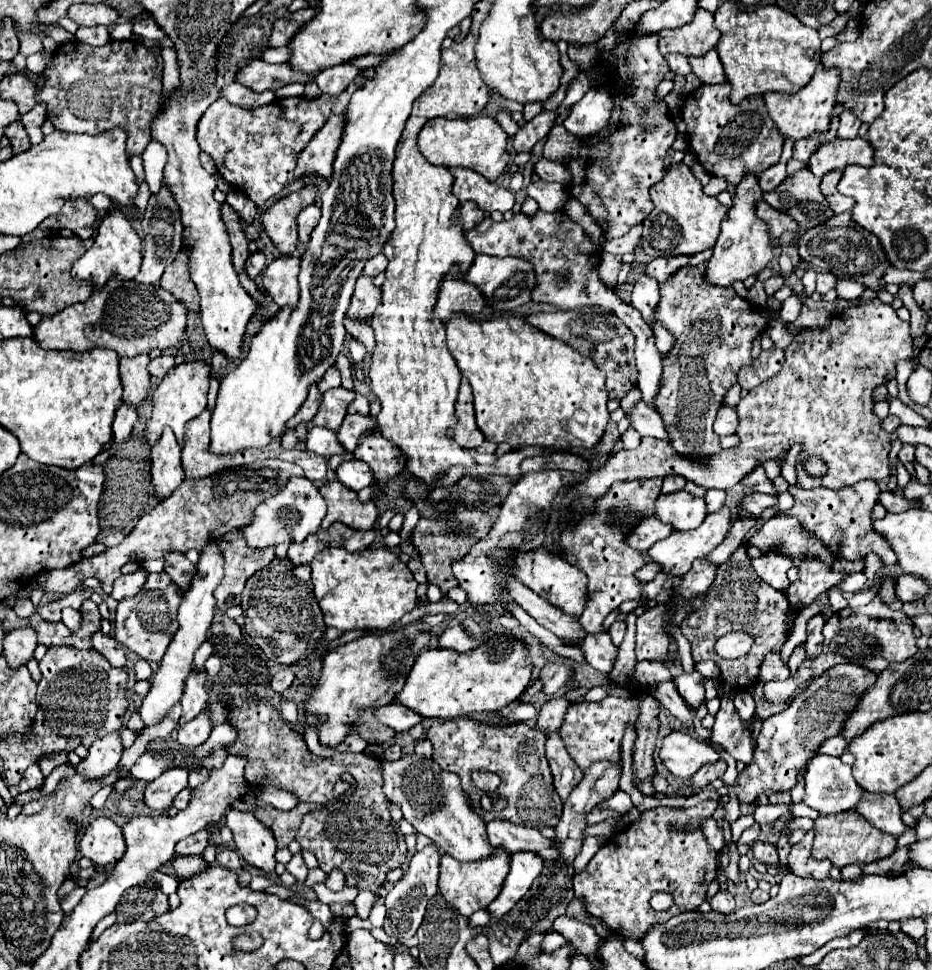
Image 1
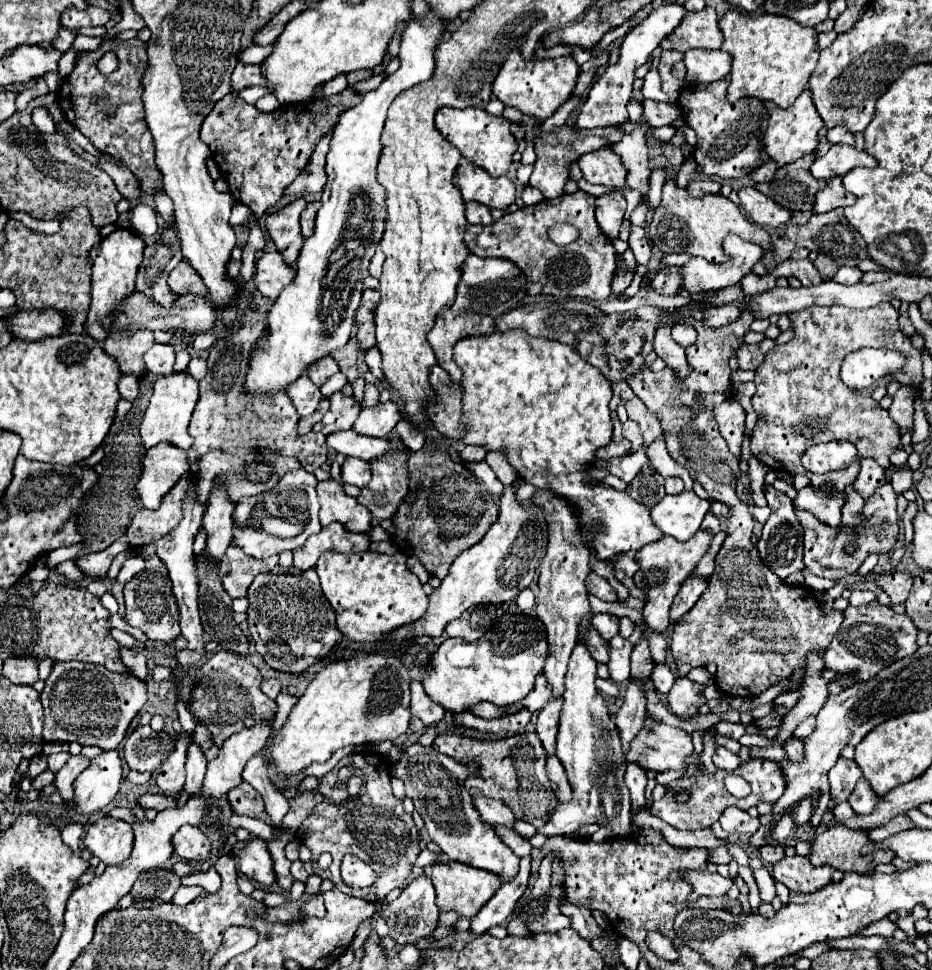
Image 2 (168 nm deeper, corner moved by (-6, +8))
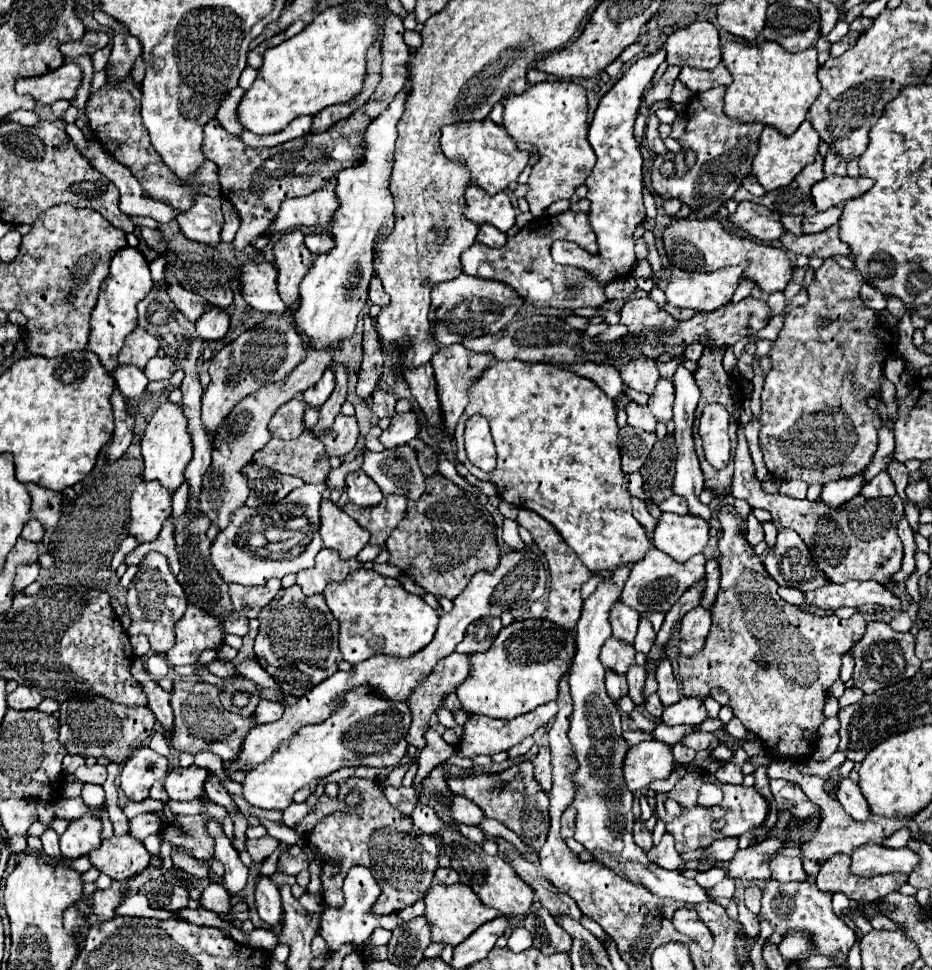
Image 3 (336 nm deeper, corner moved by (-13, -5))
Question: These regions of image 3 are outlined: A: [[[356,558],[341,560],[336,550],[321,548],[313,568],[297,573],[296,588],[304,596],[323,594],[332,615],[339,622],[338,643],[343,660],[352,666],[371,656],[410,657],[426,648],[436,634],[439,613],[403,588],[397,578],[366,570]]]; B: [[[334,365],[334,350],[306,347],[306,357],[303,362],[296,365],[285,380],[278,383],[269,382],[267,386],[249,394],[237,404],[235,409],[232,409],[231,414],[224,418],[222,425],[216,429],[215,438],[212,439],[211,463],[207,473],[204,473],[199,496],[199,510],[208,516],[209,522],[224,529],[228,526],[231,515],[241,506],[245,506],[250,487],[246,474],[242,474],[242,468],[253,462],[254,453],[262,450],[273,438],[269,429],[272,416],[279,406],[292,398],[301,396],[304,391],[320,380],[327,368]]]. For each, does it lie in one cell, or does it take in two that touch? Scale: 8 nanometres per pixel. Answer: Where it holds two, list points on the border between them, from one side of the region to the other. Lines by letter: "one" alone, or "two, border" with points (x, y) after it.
A: two, border (362, 567), (352, 571), (342, 581), (331, 581), (324, 588), (323, 593)
B: one

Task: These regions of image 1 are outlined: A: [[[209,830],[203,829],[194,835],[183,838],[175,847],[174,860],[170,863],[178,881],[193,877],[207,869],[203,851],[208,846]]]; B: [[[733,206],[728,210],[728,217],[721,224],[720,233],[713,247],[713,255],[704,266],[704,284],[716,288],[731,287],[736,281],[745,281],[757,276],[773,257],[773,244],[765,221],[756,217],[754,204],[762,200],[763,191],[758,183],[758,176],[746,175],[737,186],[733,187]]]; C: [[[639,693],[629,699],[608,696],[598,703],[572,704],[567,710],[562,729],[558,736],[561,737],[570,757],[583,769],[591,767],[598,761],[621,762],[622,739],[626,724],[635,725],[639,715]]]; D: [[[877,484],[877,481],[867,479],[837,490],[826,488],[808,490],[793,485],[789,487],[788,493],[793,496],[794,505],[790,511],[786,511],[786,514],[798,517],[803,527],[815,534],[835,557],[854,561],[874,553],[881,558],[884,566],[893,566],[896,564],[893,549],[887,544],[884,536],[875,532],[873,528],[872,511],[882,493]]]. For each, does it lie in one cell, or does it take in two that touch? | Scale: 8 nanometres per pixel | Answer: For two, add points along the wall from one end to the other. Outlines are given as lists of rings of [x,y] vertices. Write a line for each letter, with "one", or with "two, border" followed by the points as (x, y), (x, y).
A: two, border (174, 856), (188, 855), (201, 856)
B: one
C: one
D: one

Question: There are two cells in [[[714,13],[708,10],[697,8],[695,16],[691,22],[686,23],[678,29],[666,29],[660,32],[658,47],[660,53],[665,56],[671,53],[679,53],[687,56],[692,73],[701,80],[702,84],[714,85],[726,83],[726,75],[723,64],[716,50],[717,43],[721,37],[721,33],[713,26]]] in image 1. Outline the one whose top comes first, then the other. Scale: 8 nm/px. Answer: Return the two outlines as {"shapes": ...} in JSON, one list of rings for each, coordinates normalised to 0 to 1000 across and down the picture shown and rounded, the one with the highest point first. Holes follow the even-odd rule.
{"shapes":[[[[748,8],[741,23],[727,30],[715,30],[708,33],[706,48],[714,58],[720,55],[742,59],[753,59],[762,51],[768,49],[774,34],[765,27],[766,13]]],[[[768,49],[762,51],[753,59],[738,60],[742,75],[752,82],[753,87],[766,88],[779,86],[776,66]]]]}

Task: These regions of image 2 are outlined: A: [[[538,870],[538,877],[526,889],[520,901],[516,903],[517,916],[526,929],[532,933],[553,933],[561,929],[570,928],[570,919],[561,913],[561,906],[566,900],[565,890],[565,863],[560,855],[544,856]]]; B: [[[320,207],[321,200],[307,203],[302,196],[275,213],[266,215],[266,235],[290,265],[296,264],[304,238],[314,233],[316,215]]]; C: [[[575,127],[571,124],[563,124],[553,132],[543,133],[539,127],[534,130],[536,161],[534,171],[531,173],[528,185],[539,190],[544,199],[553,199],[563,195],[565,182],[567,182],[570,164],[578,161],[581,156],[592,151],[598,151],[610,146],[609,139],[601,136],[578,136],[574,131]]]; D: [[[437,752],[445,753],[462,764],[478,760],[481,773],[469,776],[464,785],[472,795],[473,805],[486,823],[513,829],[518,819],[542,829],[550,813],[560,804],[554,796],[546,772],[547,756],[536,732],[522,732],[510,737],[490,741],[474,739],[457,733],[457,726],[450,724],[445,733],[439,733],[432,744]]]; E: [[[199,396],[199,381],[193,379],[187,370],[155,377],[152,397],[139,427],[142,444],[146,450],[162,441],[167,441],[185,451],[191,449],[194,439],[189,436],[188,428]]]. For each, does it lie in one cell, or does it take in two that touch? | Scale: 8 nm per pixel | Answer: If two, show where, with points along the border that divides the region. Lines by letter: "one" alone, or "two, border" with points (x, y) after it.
A: one
B: two, border (307, 203), (299, 216), (299, 227), (304, 237)
C: one
D: two, border (472, 796), (484, 795), (499, 799), (518, 818)
E: one

